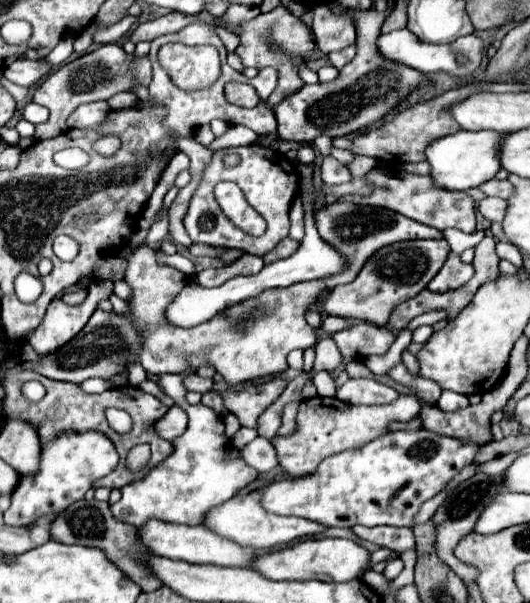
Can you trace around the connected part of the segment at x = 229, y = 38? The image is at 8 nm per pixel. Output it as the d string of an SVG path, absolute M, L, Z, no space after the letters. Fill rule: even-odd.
M217 26L216 33L219 38L222 40L228 52L234 52L237 46L239 45L239 38L233 33L225 30L221 26Z

